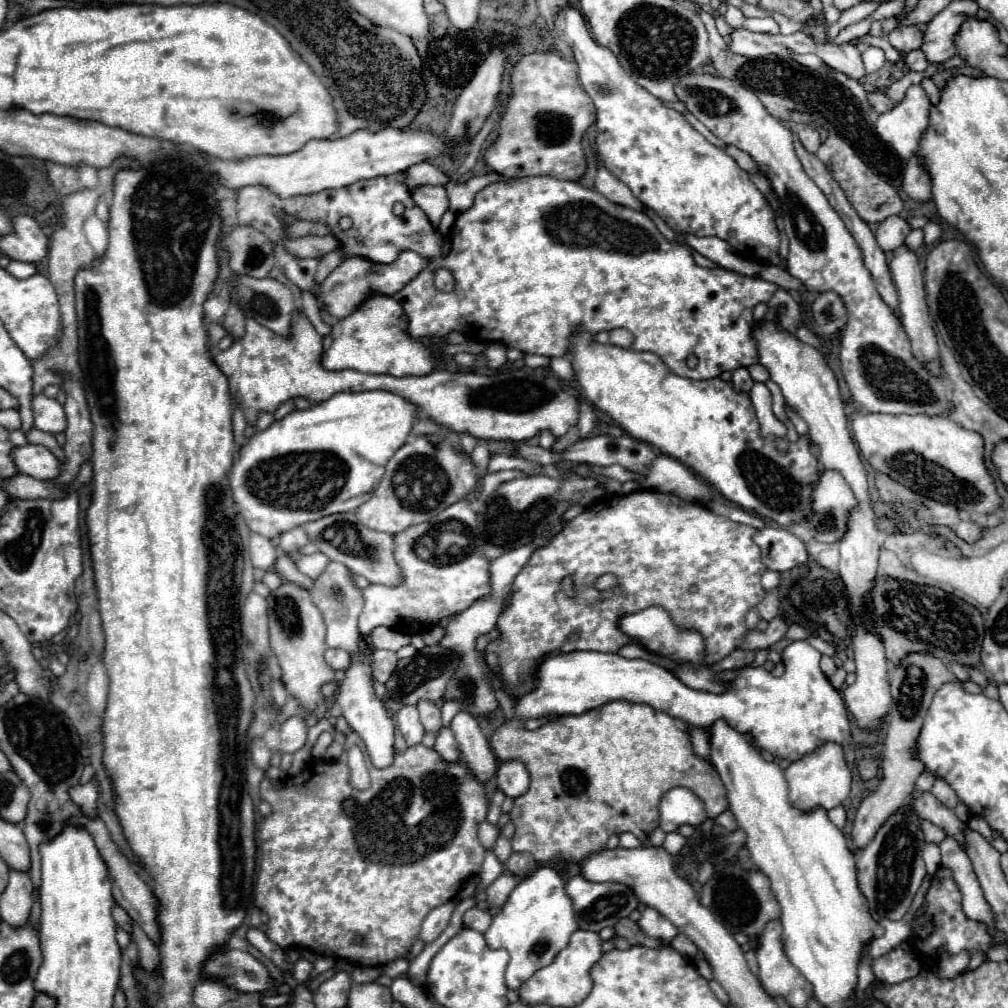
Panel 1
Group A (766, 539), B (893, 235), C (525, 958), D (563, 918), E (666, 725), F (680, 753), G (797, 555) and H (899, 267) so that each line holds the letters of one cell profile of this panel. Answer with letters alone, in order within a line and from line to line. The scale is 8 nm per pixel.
A G
B
C D
E F
H

